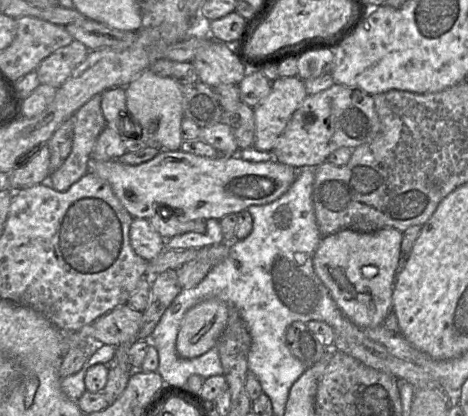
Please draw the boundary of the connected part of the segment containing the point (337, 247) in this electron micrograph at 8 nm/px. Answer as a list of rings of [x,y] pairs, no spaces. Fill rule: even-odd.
[[[395,228],[373,232],[344,229],[323,236],[313,256],[316,275],[343,314],[361,329],[381,325],[392,308],[392,293],[399,268],[402,235]]]

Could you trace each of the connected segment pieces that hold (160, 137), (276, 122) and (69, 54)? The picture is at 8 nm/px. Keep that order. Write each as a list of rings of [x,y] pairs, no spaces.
[[[147,69],[125,87],[128,111],[144,128],[154,134],[160,150],[180,150],[183,142],[181,136],[181,122],[184,118],[182,86],[171,76],[161,77]]]
[[[298,76],[278,77],[272,82],[270,94],[254,110],[254,148],[273,150],[293,113],[307,97],[304,81]]]
[[[75,39],[69,45],[59,48],[36,68],[40,83],[54,88],[60,87],[86,59],[89,52],[82,42]]]

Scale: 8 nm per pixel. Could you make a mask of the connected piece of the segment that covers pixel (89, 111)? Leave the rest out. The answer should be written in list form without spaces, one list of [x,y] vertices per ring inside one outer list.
[[[97,94],[72,116],[74,128],[72,149],[63,164],[50,173],[48,183],[59,191],[67,191],[88,172],[88,161],[101,132],[106,127],[103,116],[102,94]]]

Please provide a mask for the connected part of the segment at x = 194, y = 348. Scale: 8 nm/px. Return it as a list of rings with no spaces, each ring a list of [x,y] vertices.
[[[219,298],[204,300],[184,315],[177,340],[179,357],[192,359],[215,347],[228,321],[228,304]]]

